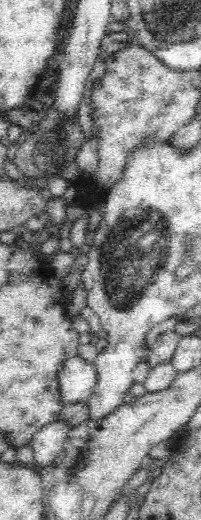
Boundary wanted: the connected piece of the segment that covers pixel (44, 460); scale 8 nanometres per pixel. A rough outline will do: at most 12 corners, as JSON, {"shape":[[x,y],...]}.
{"shape":[[60,422],[33,435],[34,469],[59,458],[68,427]]}

